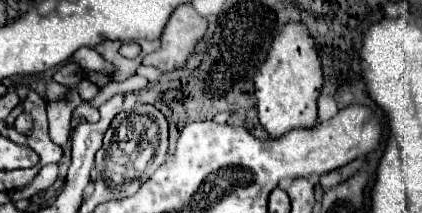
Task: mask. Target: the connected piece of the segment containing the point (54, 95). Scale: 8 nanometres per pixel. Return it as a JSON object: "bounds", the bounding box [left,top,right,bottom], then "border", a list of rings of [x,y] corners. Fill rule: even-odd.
{"bounds":[46,80,66,102],"border":[[[50,80],[46,85],[46,97],[49,102],[61,100],[66,96],[66,87]]]}

